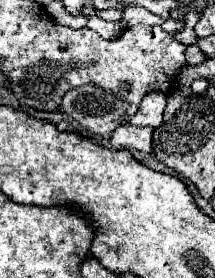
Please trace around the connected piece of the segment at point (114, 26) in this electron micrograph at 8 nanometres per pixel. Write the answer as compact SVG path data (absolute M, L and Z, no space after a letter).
M91 16L89 18L89 28L95 30L105 40L113 40L113 38L117 38L117 36L123 34L125 24L123 22L105 22L99 16Z

